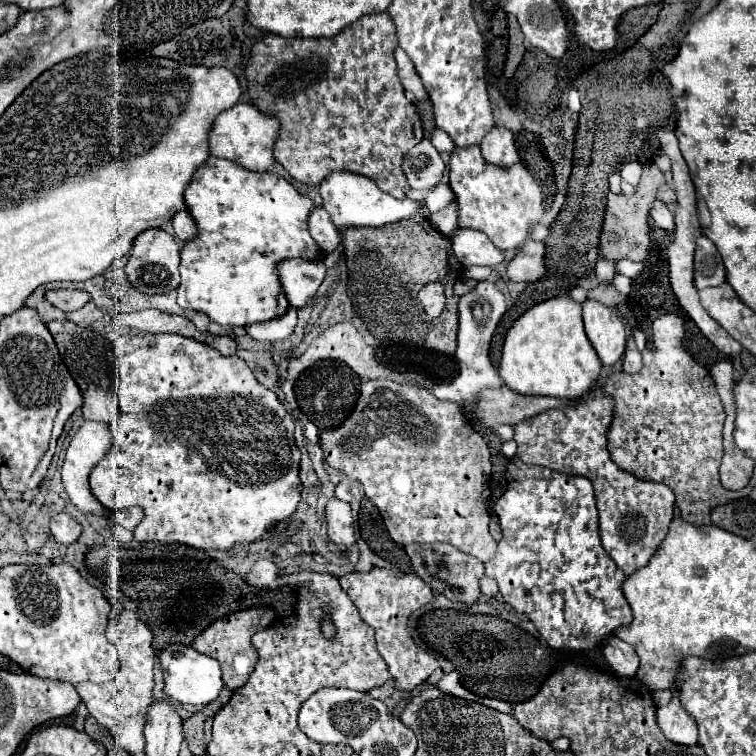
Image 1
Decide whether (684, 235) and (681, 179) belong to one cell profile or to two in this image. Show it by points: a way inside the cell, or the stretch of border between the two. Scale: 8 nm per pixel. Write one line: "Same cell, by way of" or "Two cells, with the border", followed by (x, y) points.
Same cell, by way of (683, 226)

